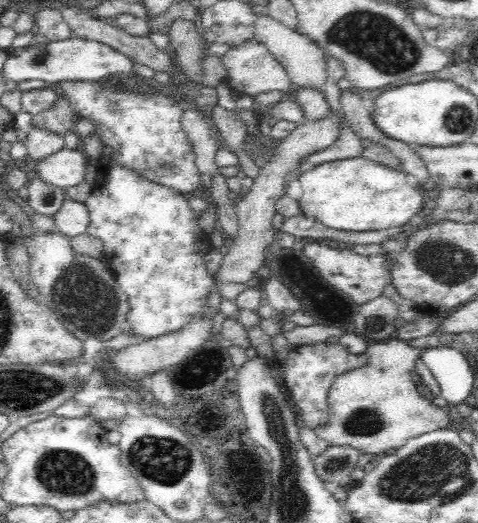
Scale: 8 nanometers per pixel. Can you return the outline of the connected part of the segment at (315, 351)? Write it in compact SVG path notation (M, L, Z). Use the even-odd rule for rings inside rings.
M326 341L312 345L296 346L290 352L288 360L282 363L284 383L292 392L292 398L294 398L306 425L314 429L325 421L328 412L327 394L332 380L339 374L358 368L364 363L364 353L354 354L344 350L338 343L329 344Z

